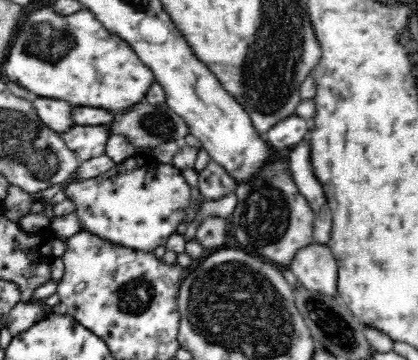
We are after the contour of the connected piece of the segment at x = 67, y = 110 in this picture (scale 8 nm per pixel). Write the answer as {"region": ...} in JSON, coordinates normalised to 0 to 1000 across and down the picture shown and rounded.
{"region":[[[89,269],[77,281],[77,292],[91,325],[141,372],[179,347],[172,336],[172,292],[153,278]]]}

